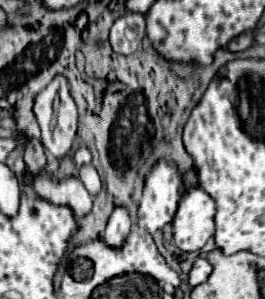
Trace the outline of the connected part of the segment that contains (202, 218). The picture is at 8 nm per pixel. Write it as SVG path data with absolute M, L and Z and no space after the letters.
M190 188L172 220L174 226L174 244L182 252L200 250L208 238L214 236L214 214L216 204L202 188Z

